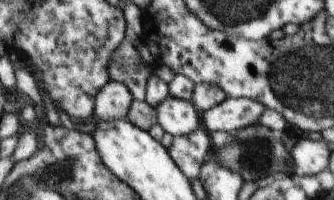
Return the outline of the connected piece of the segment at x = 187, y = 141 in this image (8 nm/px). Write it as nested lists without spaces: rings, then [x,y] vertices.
[[[201,125],[191,134],[175,136],[167,150],[172,159],[175,160],[177,167],[193,184],[200,178],[201,169],[212,152],[209,132]]]

